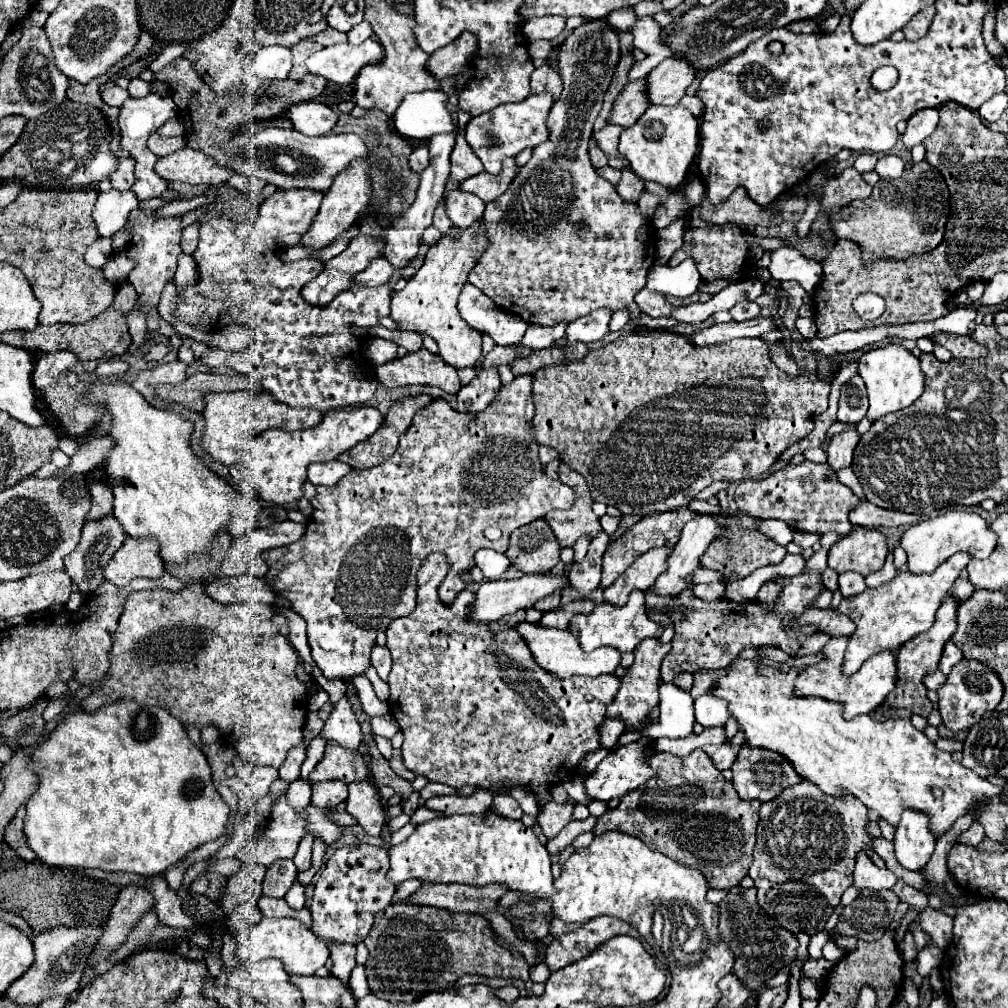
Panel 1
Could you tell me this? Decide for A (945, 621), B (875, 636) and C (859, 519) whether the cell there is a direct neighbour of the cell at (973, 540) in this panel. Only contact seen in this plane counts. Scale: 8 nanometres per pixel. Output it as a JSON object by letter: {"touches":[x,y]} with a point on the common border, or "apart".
{"A":"apart","B":{"touches":[935,568]},"C":{"touches":[916,523]}}

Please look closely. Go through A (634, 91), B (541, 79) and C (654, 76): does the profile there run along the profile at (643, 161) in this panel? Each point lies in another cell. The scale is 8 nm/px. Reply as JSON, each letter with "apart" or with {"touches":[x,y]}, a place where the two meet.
{"A":{"touches":[637,118]},"B":"apart","C":{"touches":[664,105]}}

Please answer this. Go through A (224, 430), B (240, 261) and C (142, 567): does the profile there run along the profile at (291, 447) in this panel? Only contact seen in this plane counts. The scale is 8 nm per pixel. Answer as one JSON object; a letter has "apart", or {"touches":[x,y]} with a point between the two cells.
{"A":{"touches":[293,430]},"B":{"touches":[345,407]},"C":"apart"}

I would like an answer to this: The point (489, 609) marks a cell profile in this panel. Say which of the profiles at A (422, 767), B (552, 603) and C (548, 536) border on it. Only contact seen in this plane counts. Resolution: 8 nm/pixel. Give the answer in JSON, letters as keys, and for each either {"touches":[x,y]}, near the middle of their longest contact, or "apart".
{"A":{"touches":[472,619]},"B":{"touches":[545,596]},"C":{"touches":[534,573]}}

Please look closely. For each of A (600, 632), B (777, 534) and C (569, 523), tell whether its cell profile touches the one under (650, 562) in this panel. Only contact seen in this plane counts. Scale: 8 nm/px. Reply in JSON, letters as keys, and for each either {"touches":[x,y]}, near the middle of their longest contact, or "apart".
{"A":{"touches":[626,599]},"B":"apart","C":"apart"}

